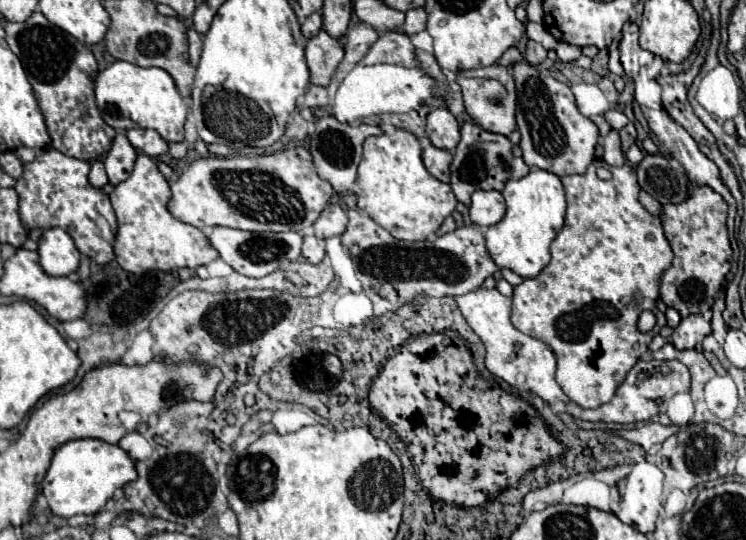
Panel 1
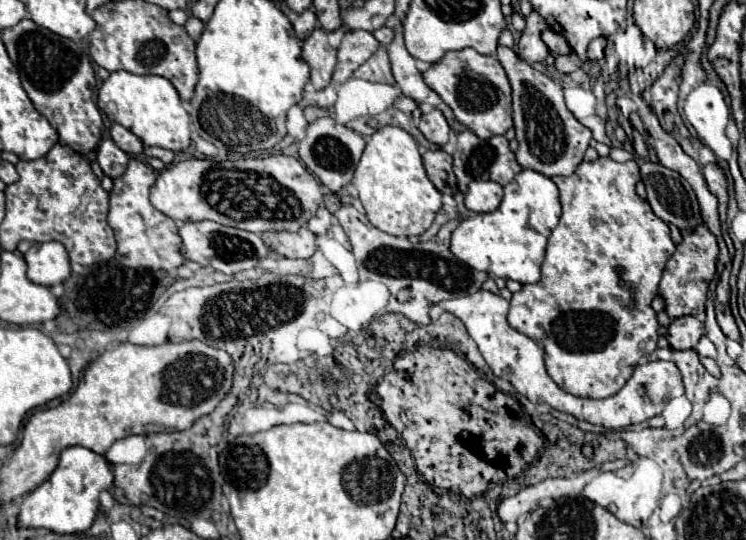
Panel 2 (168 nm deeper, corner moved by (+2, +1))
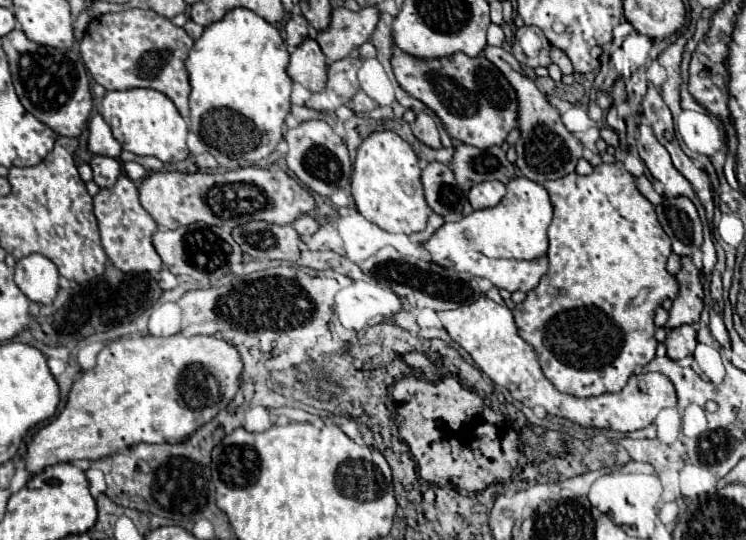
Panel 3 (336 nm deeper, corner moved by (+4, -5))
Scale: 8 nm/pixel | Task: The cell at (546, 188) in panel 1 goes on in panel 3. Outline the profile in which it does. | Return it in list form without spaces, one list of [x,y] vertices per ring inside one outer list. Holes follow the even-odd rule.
[[[517,177],[507,183],[507,193],[501,199],[499,205],[489,209],[477,209],[469,215],[465,215],[459,221],[445,221],[427,241],[421,243],[421,249],[425,249],[431,255],[431,261],[437,265],[443,265],[447,269],[465,271],[475,277],[489,279],[495,287],[507,289],[507,291],[531,291],[539,279],[547,273],[547,227],[553,217],[553,205],[549,199],[549,193],[535,181],[529,181],[527,177]]]

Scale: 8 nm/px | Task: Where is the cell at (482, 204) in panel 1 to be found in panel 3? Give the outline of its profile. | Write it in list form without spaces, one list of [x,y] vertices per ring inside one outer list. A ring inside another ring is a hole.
[[[483,181],[469,191],[469,203],[473,205],[473,209],[495,207],[503,199],[505,191],[507,189],[501,181]]]

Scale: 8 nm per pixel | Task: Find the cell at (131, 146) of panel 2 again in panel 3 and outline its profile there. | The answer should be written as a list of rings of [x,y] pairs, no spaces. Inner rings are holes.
[[[95,113],[89,121],[89,141],[87,141],[87,149],[93,155],[107,155],[113,159],[119,159],[121,153],[121,145],[113,139],[109,125],[103,121],[103,117],[99,113]]]

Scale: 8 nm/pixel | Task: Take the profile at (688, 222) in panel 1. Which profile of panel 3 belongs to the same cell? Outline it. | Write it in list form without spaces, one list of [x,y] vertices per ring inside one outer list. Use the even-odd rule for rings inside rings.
[[[681,257],[681,271],[675,277],[677,277],[681,289],[669,311],[669,321],[667,321],[669,329],[675,329],[685,323],[697,323],[701,309],[703,309],[701,275],[693,267],[689,257]]]

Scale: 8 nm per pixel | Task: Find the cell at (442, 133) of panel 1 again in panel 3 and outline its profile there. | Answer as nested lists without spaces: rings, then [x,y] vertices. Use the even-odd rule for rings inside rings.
[[[421,111],[413,123],[413,135],[423,141],[425,145],[433,147],[433,149],[441,149],[441,139],[439,139],[439,131],[437,131],[437,125],[435,125],[435,119]]]

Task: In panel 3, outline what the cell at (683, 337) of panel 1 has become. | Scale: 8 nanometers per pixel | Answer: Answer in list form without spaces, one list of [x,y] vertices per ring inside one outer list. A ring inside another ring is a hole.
[[[691,325],[669,329],[665,345],[667,345],[667,357],[673,361],[679,361],[687,355],[693,355],[695,345],[697,345],[697,333]]]

